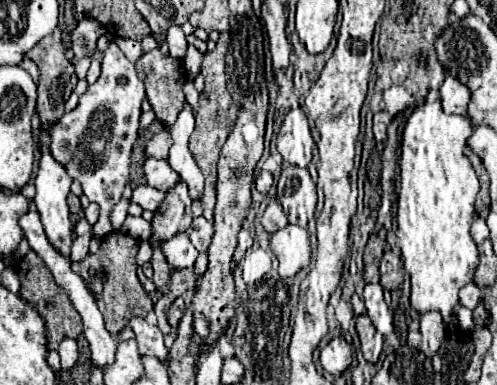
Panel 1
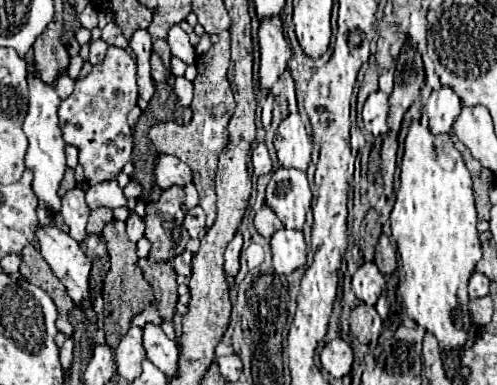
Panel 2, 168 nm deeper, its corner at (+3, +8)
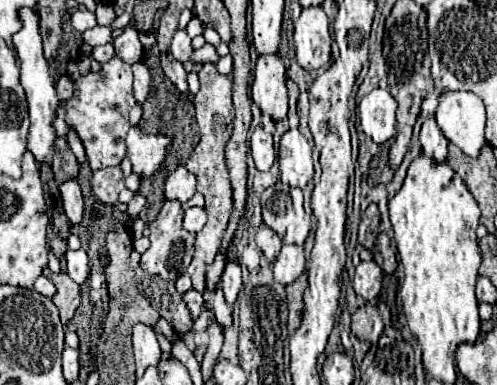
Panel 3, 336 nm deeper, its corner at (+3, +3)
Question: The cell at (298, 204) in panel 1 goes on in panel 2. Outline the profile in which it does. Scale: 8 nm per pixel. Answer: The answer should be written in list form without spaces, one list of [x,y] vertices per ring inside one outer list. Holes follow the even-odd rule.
[[[279,168],[267,184],[267,206],[285,228],[303,230],[305,216],[311,208],[311,190],[305,172]]]

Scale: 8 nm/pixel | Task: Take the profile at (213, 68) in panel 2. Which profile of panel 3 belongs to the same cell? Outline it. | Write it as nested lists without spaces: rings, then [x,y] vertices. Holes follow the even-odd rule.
[[[205,63],[199,71],[199,83],[201,89],[199,93],[193,97],[193,105],[195,105],[195,119],[199,125],[199,143],[193,149],[193,153],[189,155],[185,167],[197,177],[197,191],[205,197],[205,211],[207,211],[207,223],[205,227],[197,233],[197,241],[195,241],[195,255],[193,261],[187,269],[187,273],[191,275],[193,287],[201,293],[205,289],[205,265],[209,265],[209,261],[213,261],[213,257],[217,255],[217,249],[221,247],[221,237],[225,233],[225,225],[229,221],[229,213],[231,213],[231,189],[229,189],[229,175],[225,169],[225,157],[223,157],[223,149],[225,143],[229,139],[231,127],[233,127],[233,103],[231,103],[231,75],[221,75],[215,67],[215,63]]]

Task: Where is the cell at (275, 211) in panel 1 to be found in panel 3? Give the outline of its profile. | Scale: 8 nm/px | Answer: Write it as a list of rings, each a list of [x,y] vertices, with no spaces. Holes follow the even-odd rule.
[[[261,225],[259,231],[257,231],[257,235],[255,235],[255,243],[263,251],[263,255],[273,263],[275,257],[277,257],[277,253],[279,253],[279,249],[281,249],[279,235],[273,229],[269,229],[267,225]]]

